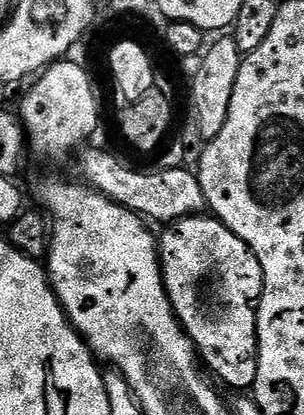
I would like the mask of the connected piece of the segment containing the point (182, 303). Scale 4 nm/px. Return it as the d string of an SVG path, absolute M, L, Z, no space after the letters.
M203 214L190 215L167 224L161 230L164 232L159 232L164 287L203 366L232 387L251 389L258 373L256 304L264 288L262 265L225 223L215 217L204 218Z

